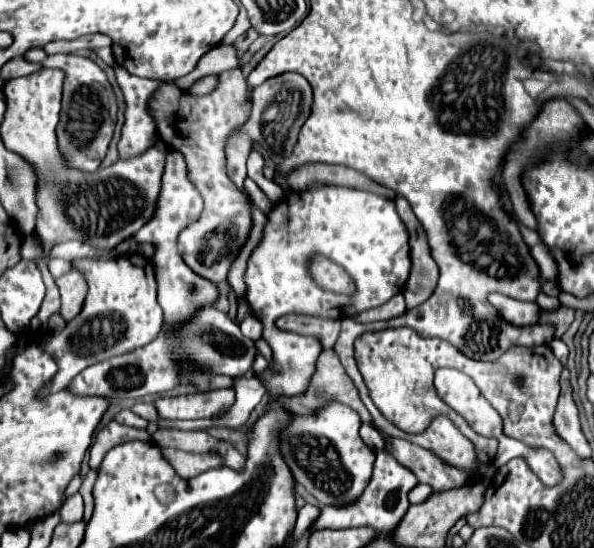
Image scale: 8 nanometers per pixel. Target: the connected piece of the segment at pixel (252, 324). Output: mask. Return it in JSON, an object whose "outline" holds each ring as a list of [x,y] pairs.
{"outline":[[[247,316],[243,322],[241,322],[241,332],[247,336],[247,338],[261,338],[261,322],[253,316]]]}

